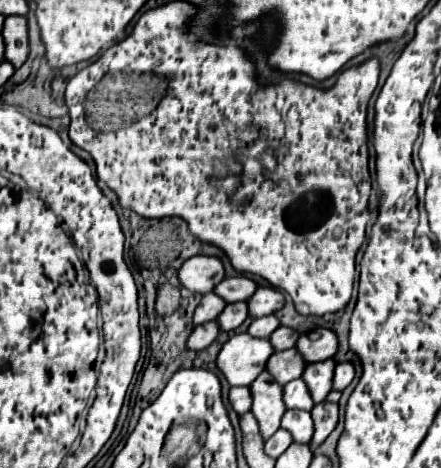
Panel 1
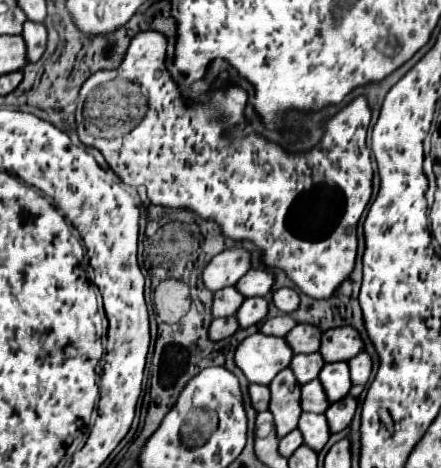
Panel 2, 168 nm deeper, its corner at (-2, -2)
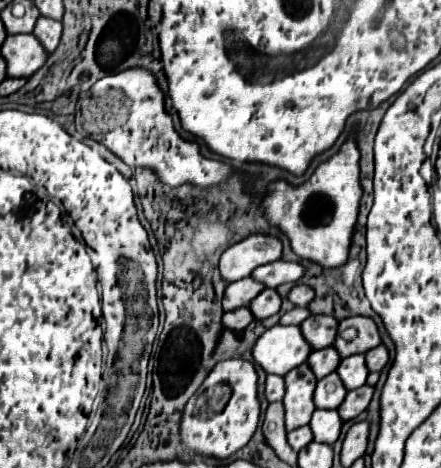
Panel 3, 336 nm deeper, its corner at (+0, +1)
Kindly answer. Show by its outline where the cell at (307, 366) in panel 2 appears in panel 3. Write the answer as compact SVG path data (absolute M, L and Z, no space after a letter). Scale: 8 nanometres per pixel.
M328 346L324 350L314 350L308 358L308 364L312 368L312 372L316 374L316 378L320 376L328 376L336 370L336 364L340 364L340 354L336 354L334 346Z

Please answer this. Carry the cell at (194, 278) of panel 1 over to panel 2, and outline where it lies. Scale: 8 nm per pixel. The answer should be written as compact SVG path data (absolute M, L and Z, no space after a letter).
M226 249L204 267L202 281L206 289L218 291L234 285L246 271L250 271L250 255L244 249Z

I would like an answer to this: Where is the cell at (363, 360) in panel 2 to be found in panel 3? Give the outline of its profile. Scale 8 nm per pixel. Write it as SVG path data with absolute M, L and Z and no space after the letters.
M382 344L366 352L366 364L368 364L368 370L370 370L370 372L380 372L380 370L388 364L388 360L390 360L388 350L386 350L386 346L382 346Z

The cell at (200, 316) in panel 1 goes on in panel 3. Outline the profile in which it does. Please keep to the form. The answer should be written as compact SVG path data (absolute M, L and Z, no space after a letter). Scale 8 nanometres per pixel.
M242 278L238 282L228 284L228 288L224 292L222 306L224 306L224 310L234 310L234 308L240 308L240 306L248 306L250 300L254 300L262 290L264 290L264 284L256 282L254 278Z

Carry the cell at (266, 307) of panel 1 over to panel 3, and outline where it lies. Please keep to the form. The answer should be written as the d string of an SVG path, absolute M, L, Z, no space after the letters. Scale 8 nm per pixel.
M302 284L294 286L294 288L290 290L290 294L288 294L288 298L290 298L296 306L306 306L306 304L310 304L312 296L316 296L316 292L312 292L310 286L302 286Z

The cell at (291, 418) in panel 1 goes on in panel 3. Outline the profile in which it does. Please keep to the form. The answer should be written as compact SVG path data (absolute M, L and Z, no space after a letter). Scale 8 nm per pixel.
M316 410L310 420L314 440L324 444L334 444L338 440L342 432L342 424L344 422L336 410Z

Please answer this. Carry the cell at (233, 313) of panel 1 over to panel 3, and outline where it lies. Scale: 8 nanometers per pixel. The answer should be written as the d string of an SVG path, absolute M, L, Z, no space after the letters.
M266 288L264 292L260 292L260 296L256 296L256 300L250 302L250 310L254 314L254 318L264 320L272 314L276 314L282 306L282 298L274 288Z

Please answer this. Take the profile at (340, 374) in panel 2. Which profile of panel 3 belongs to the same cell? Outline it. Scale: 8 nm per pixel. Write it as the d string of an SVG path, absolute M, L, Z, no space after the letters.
M354 354L354 356L344 358L336 372L348 390L354 390L354 388L360 388L362 384L366 384L366 378L370 374L368 368L364 366L364 354Z

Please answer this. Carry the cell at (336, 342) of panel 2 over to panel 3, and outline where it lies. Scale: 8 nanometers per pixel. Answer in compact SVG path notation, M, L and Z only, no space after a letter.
M368 316L344 318L344 320L340 322L340 332L346 330L346 328L350 328L350 326L356 326L356 328L358 328L358 338L352 340L352 342L346 342L346 340L338 334L338 338L336 338L336 342L334 342L334 346L336 346L336 350L340 352L342 358L352 356L352 354L364 354L364 352L376 348L376 346L382 342L382 340L380 340L378 326L376 326L376 322L374 322L372 318L368 318Z

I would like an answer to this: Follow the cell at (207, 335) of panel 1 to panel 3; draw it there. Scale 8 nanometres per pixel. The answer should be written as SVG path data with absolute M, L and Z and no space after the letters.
M248 306L236 308L232 312L224 312L224 318L222 318L224 326L230 328L230 330L244 330L252 320L254 320L254 316L252 316Z

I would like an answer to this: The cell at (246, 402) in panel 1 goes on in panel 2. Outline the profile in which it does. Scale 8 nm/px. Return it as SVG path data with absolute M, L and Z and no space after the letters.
M252 383L248 387L248 393L250 393L250 401L252 401L252 407L256 411L266 411L268 409L268 401L270 401L270 389L266 385L256 385Z

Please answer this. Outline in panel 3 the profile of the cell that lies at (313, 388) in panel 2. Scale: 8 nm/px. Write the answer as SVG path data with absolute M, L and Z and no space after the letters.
M332 372L326 378L318 380L318 386L314 392L316 408L338 408L344 402L346 394L348 394L348 390L344 390L340 376L336 376L336 372Z

